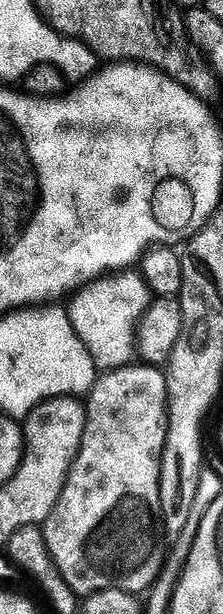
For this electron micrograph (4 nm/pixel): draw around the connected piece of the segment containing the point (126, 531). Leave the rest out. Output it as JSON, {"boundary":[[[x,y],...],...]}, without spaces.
{"boundary":[[[127,365],[116,371],[105,372],[90,390],[85,400],[84,441],[80,445],[68,481],[60,493],[60,501],[56,501],[56,505],[46,516],[44,524],[50,556],[54,559],[59,573],[62,574],[62,580],[79,597],[89,597],[108,589],[120,589],[129,591],[132,595],[141,596],[150,591],[162,569],[164,526],[161,479],[128,479],[134,475],[122,473],[124,463],[120,457],[114,455],[116,453],[116,421],[118,421],[120,433],[122,433],[122,423],[128,423],[128,419],[122,419],[122,415],[128,415],[128,413],[138,415],[142,411],[148,411],[148,413],[162,411],[162,403],[170,403],[165,374],[161,370],[158,372],[154,367],[134,366]]]}

